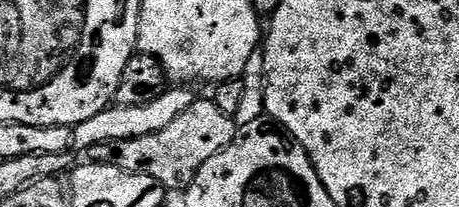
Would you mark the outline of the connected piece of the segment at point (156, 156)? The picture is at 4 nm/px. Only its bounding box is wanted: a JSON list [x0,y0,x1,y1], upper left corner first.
[89,98,237,190]

